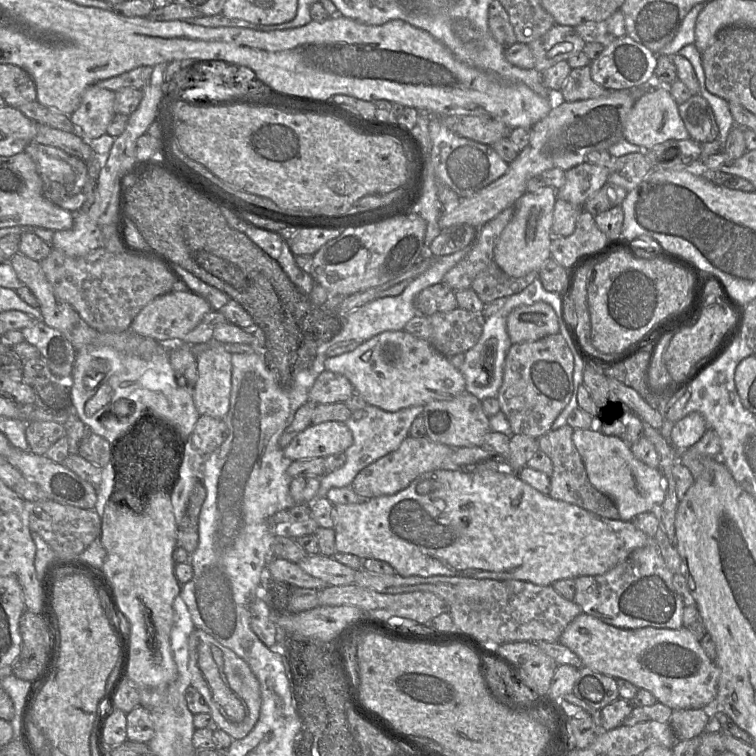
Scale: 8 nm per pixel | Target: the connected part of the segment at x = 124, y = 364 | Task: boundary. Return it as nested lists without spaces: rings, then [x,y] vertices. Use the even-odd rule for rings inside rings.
[[[103,346],[93,351],[77,351],[71,376],[66,381],[68,381],[68,389],[70,391],[70,395],[72,398],[73,415],[77,417],[78,419],[80,419],[86,425],[86,427],[90,429],[92,432],[94,432],[97,435],[102,436],[107,441],[109,441],[112,448],[113,448],[113,443],[118,438],[123,436],[130,429],[135,430],[137,426],[144,420],[143,417],[145,416],[155,417],[173,426],[176,429],[173,431],[174,434],[180,439],[181,443],[183,444],[183,441],[186,441],[191,437],[195,429],[195,425],[200,416],[194,404],[193,388],[185,388],[185,387],[181,387],[178,385],[173,368],[170,364],[169,353],[157,354],[152,358],[143,359],[132,353],[121,353],[120,351],[114,349],[113,347],[109,347],[109,346]],[[120,400],[128,400],[129,402],[127,403],[135,403],[135,407],[133,411],[128,416],[120,416],[120,413],[118,413],[118,409],[120,408],[121,404],[119,404],[119,406],[116,409],[114,409],[114,407]]]

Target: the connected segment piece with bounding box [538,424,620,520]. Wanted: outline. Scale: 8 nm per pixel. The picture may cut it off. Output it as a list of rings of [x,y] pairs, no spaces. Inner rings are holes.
[[[566,424],[557,430],[550,430],[538,438],[539,450],[543,451],[553,463],[549,496],[556,500],[577,505],[601,517],[619,520],[619,511],[612,500],[590,483],[582,457],[572,441],[573,431],[574,429]]]

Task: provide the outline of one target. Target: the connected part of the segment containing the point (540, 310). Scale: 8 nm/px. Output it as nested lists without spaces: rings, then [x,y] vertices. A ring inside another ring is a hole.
[[[538,301],[515,307],[506,318],[512,344],[532,342],[559,333],[557,315],[551,305]]]

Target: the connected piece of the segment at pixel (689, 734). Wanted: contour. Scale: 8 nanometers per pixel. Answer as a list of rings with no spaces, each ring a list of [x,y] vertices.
[[[702,708],[673,710],[668,723],[679,740],[688,740],[702,736],[710,721],[709,715]]]

